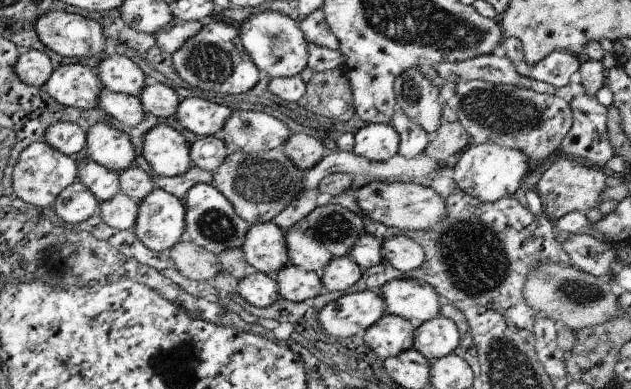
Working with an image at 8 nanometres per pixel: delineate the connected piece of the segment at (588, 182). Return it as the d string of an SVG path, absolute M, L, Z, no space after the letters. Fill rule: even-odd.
M567 157L556 159L550 168L538 178L534 187L544 205L544 213L551 221L555 221L567 213L581 211L585 214L589 209L594 208L594 204L600 201L600 193L606 186L608 186L607 177L602 170Z

